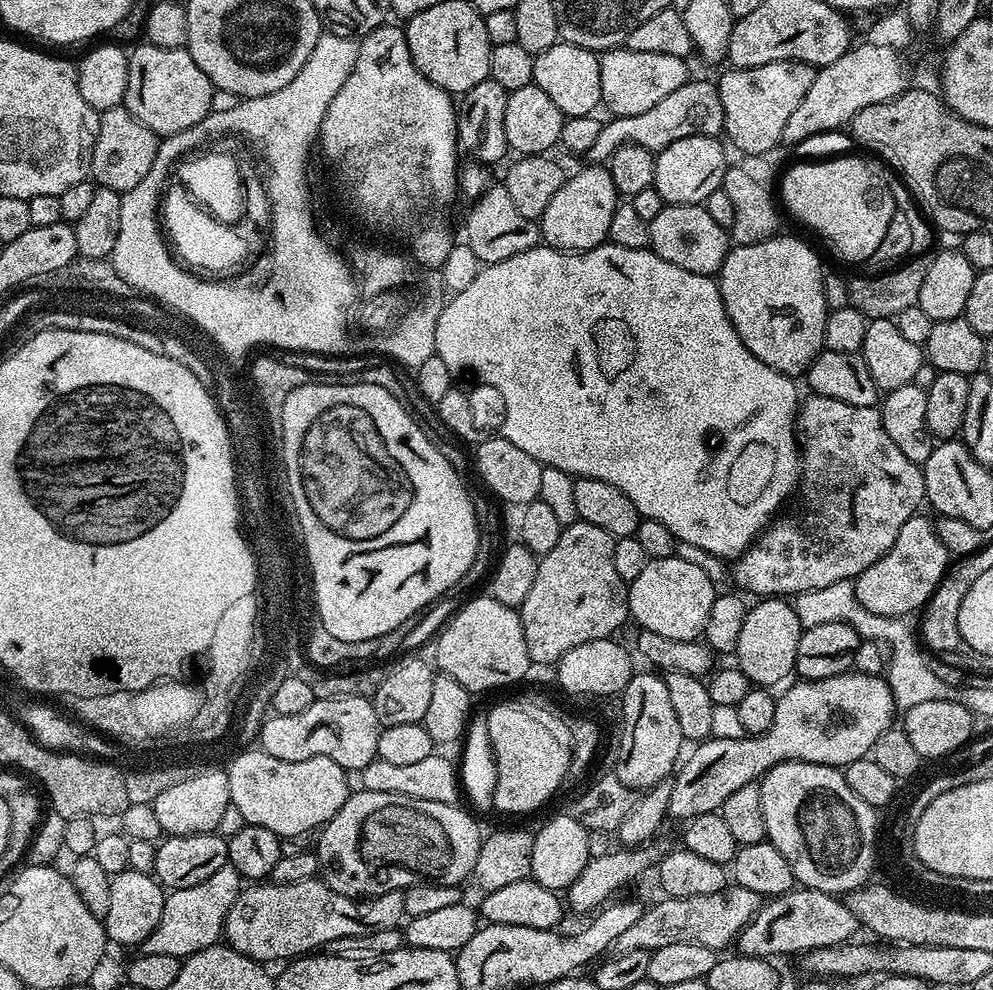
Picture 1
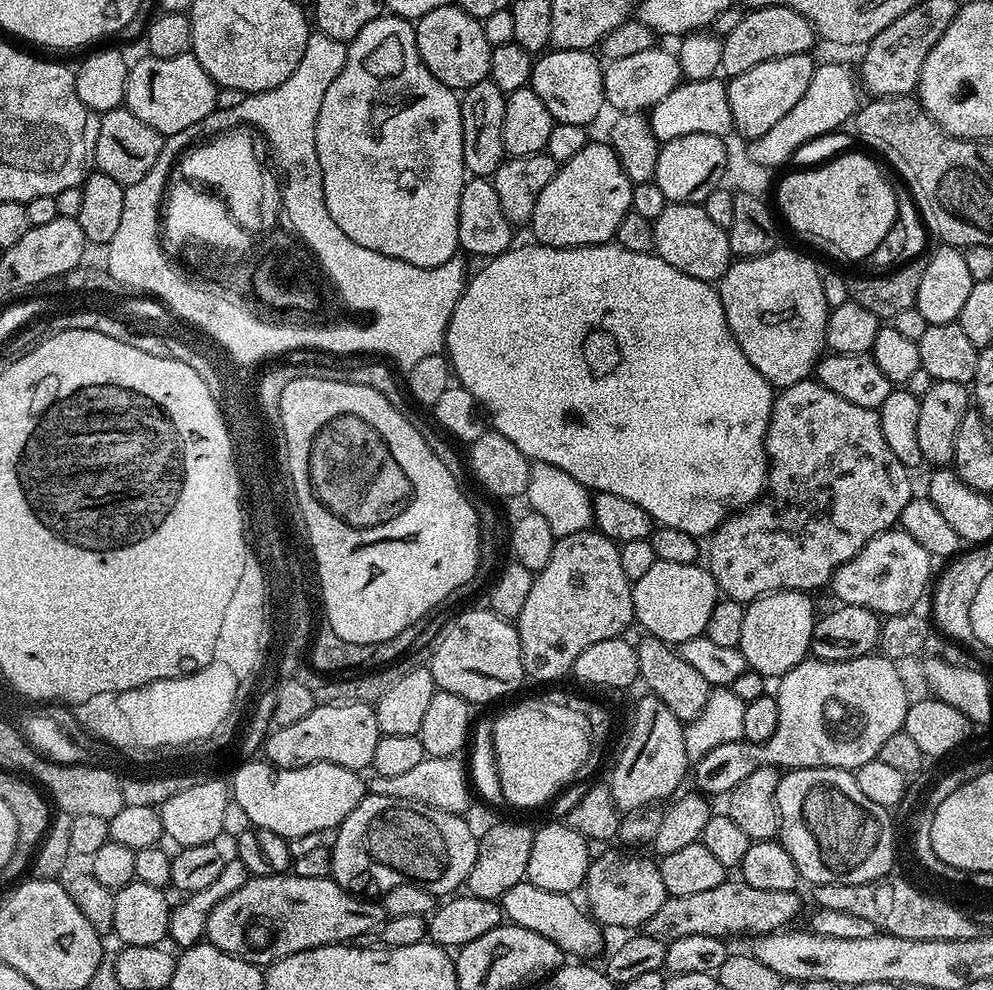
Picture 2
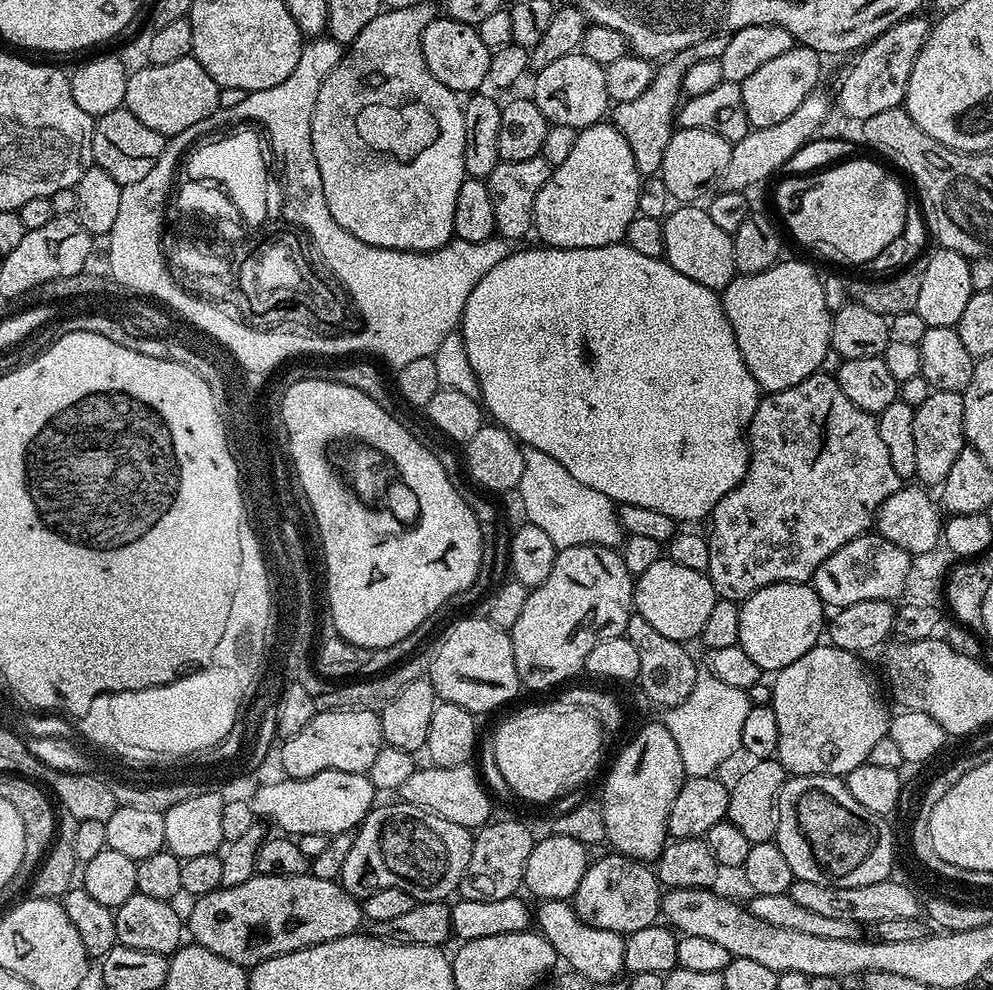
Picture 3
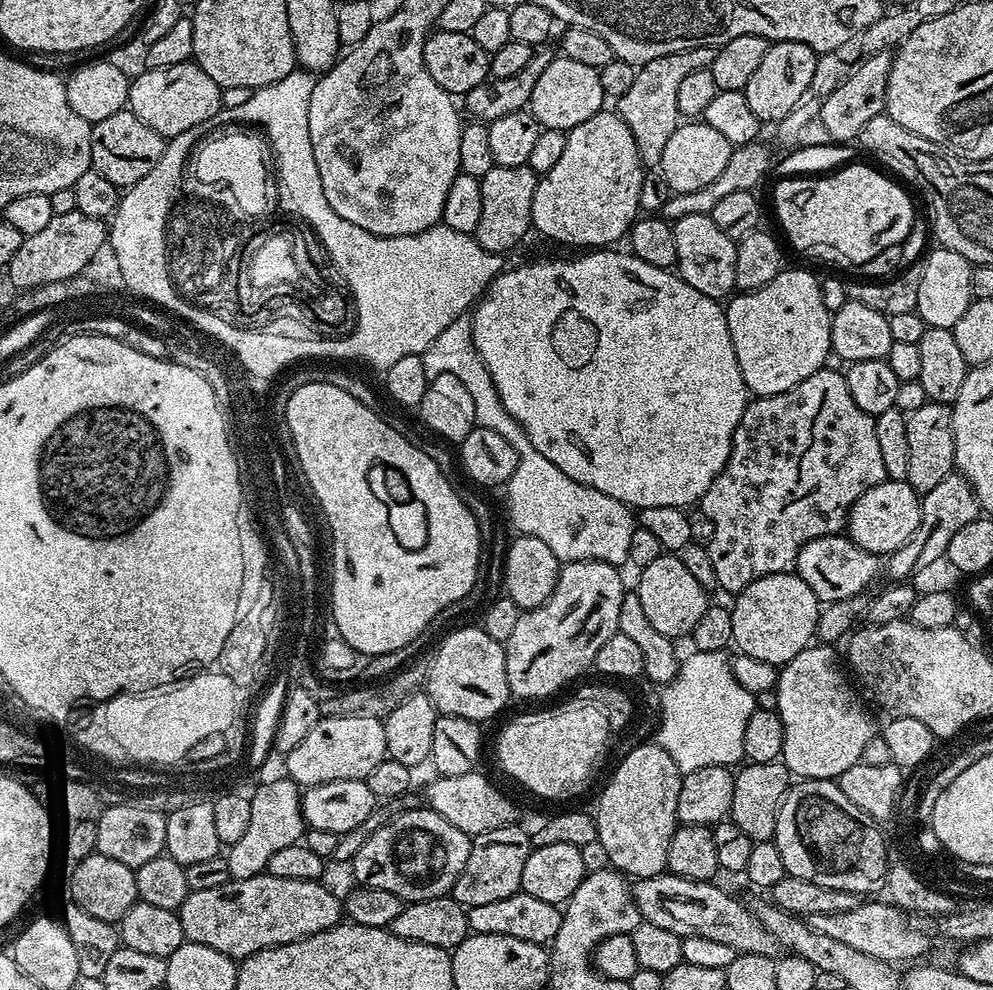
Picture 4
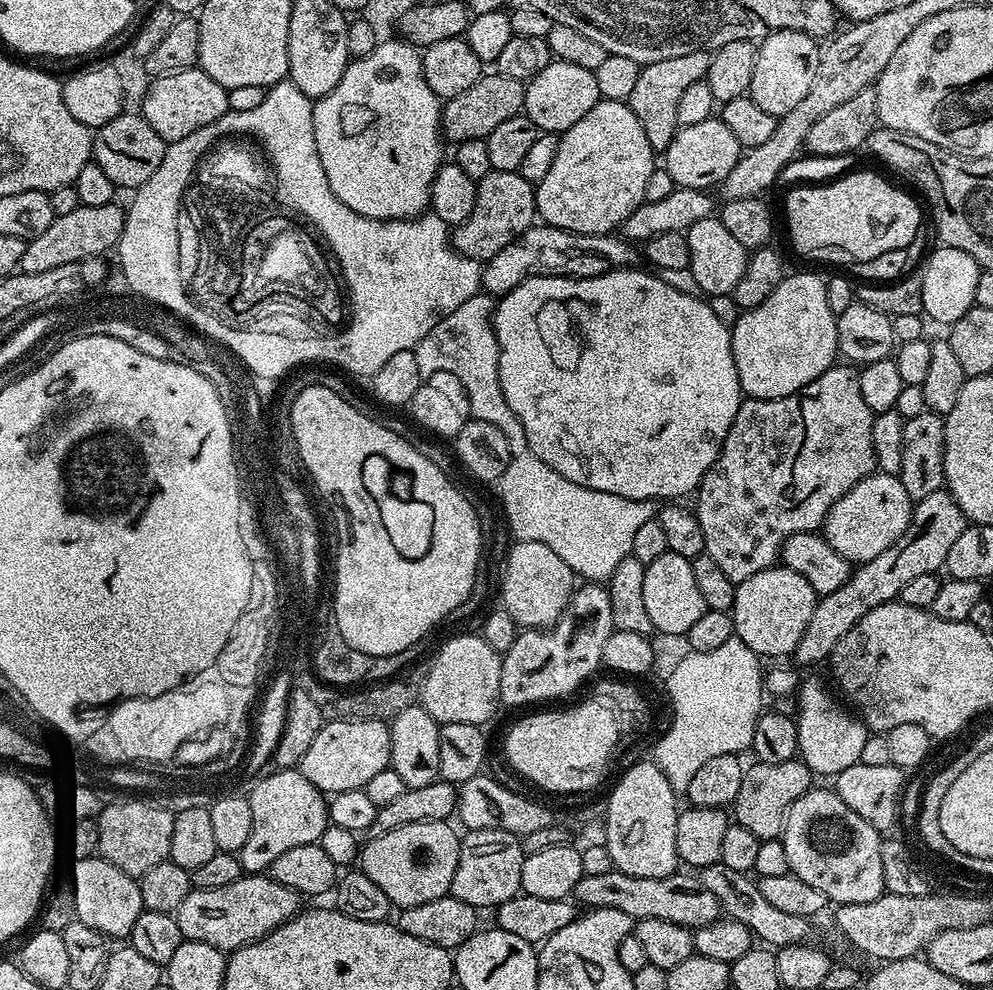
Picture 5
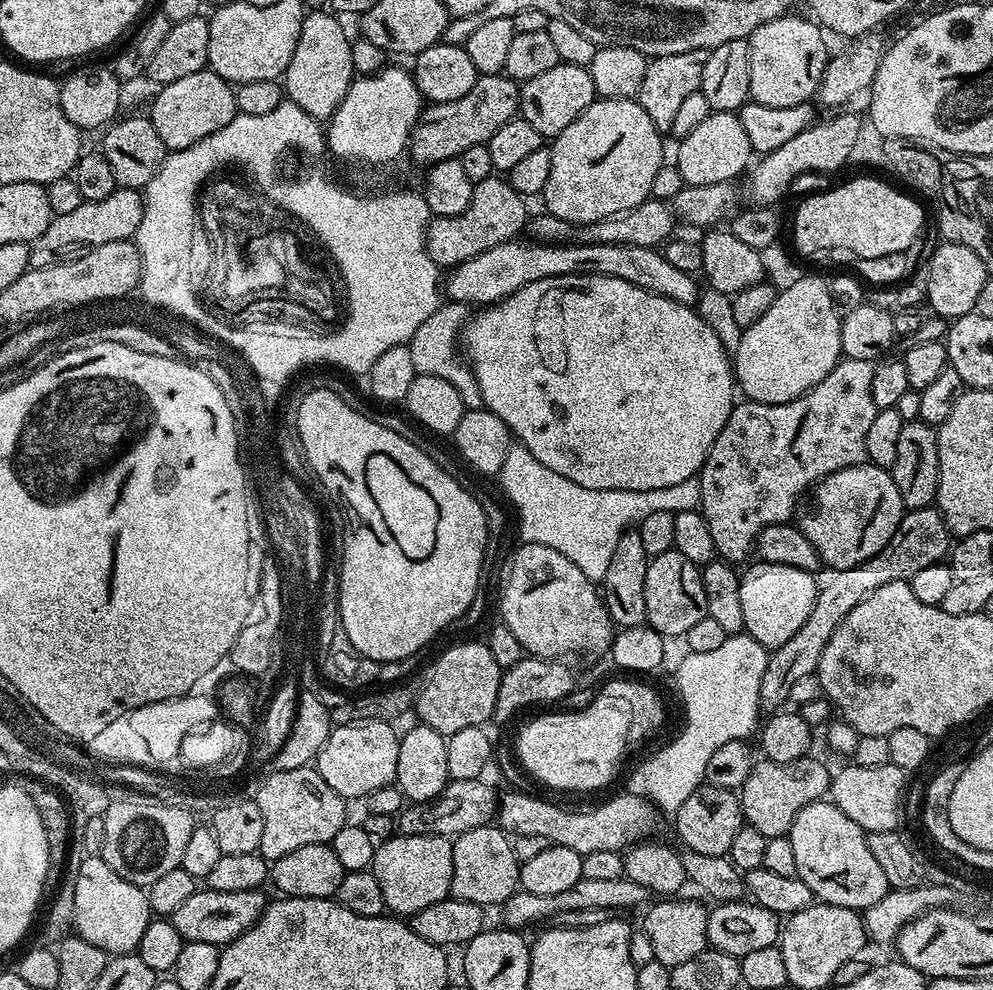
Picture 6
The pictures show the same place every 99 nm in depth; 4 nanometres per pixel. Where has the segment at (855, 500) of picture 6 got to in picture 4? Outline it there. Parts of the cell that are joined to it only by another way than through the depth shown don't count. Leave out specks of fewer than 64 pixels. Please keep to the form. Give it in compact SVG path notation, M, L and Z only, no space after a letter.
M884 479L881 484L866 490L858 502L848 510L846 535L867 552L881 558L901 548L920 528L921 497L908 485L907 480Z

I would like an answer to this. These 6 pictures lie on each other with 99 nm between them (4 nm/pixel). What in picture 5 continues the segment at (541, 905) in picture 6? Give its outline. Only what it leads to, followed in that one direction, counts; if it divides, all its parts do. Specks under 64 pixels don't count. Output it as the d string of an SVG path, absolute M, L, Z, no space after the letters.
M610 871L606 874L583 876L576 883L574 900L585 909L613 908L622 910L622 914L630 914L633 922L646 918L666 918L666 922L678 922L693 930L713 924L721 919L722 905L710 890L695 875L667 876L666 878L634 878L630 874Z

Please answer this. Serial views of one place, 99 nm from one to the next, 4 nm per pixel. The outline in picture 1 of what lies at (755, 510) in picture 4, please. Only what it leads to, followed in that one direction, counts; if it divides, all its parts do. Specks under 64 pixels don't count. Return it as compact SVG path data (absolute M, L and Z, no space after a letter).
M808 394L803 397L797 411L796 427L798 429L798 444L802 449L802 475L798 481L800 501L797 502L796 509L789 516L777 515L767 531L743 556L733 563L736 565L733 568L731 565L730 568L731 579L732 576L736 579L737 586L735 585L735 587L737 589L745 588L745 590L740 590L745 593L754 592L756 593L754 595L760 598L794 598L798 593L806 590L822 590L822 586L834 586L834 582L855 581L856 577L862 574L862 570L874 566L874 562L878 562L878 558L882 558L882 554L886 554L890 550L902 526L911 516L917 515L921 511L920 503L923 505L926 500L921 465L910 462L910 458L906 458L906 454L902 454L902 450L898 450L898 446L894 446L890 434L886 434L886 426L882 426L879 407L850 406L850 402L838 402L838 398Z

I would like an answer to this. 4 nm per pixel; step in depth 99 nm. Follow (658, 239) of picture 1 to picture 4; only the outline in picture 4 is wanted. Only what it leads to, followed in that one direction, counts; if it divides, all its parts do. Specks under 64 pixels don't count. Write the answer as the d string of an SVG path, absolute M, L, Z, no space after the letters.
M686 214L686 218L678 218L672 224L674 243L678 250L675 271L694 290L706 294L706 298L727 301L737 291L734 278L734 262L736 261L737 241L731 240L718 226L714 226L711 215Z

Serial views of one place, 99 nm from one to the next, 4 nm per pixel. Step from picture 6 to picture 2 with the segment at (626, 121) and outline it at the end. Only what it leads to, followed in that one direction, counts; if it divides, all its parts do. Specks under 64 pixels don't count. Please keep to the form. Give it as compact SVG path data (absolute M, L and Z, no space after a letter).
M590 142L570 162L559 165L553 178L538 194L530 221L531 239L547 248L586 248L607 244L615 237L618 222L632 211L632 180L622 170L611 143Z

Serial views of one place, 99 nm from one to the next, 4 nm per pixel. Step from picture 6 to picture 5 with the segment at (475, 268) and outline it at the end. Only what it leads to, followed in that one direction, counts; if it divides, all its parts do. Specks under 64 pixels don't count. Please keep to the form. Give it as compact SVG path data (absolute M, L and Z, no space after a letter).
M543 222L533 223L531 228L527 228L510 246L498 250L494 258L483 261L480 274L480 283L483 291L493 298L505 296L514 286L526 282L530 278L539 276L573 276L576 280L589 280L595 276L600 276L603 272L610 272L613 268L634 268L637 267L638 252L631 243L625 240L623 235L607 232L606 234L574 234L570 230L562 230L558 226L550 226Z

